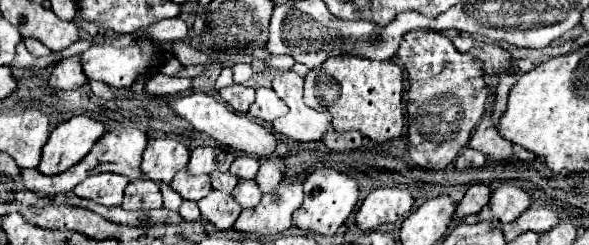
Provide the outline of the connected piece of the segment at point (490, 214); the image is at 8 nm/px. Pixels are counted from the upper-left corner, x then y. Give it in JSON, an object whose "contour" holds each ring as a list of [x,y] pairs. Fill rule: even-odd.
{"contour":[[[505,182],[491,194],[489,204],[485,204],[485,208],[477,214],[477,222],[489,220],[493,226],[501,228],[503,224],[509,224],[515,218],[519,218],[519,214],[523,214],[529,206],[531,206],[529,194]]]}

